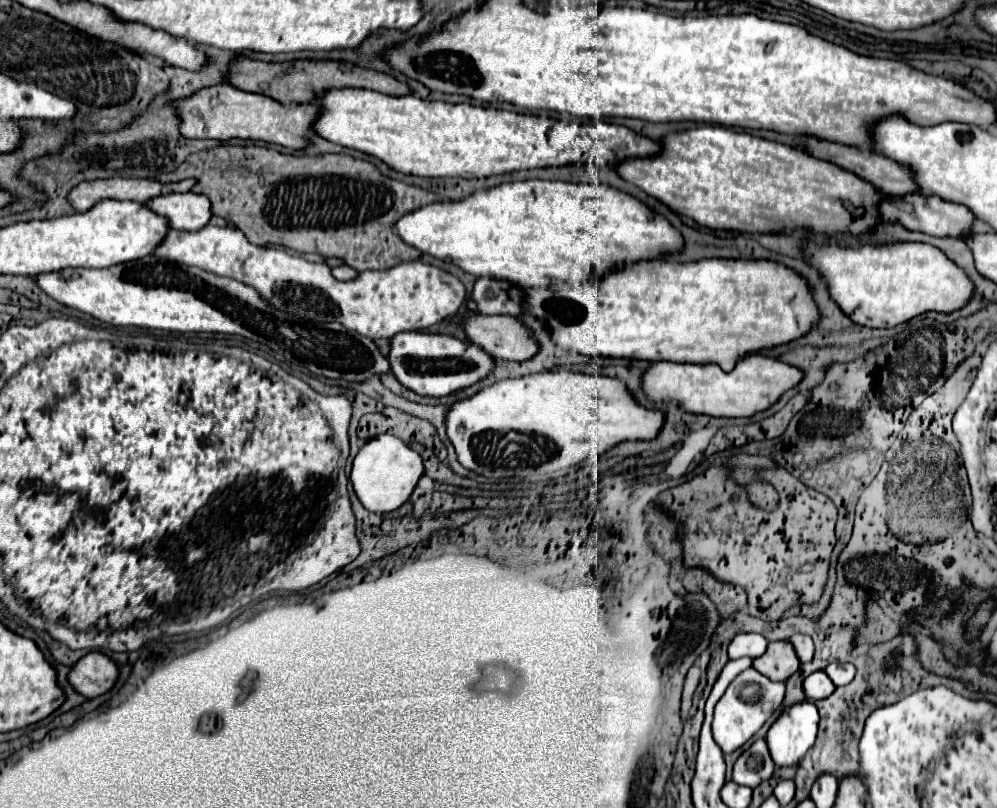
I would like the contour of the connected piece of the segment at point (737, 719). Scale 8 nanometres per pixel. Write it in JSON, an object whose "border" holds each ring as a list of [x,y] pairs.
{"border":[[[746,668],[744,672],[740,672],[734,678],[734,682],[728,686],[724,696],[718,700],[716,710],[714,710],[712,732],[722,752],[732,754],[742,744],[746,744],[764,726],[764,722],[772,716],[772,712],[782,706],[784,692],[786,692],[784,682],[772,682],[754,668]]]}

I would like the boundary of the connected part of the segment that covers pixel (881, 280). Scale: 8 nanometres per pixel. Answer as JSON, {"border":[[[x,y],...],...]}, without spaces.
{"border":[[[806,242],[808,264],[828,282],[832,298],[856,324],[894,328],[924,312],[952,314],[972,298],[974,284],[964,270],[930,244],[838,248]]]}

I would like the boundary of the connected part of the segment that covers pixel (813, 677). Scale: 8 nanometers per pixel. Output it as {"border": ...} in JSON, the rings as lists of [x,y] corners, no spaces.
{"border":[[[814,672],[804,680],[804,692],[806,692],[808,700],[828,698],[834,690],[836,690],[836,686],[824,672]]]}

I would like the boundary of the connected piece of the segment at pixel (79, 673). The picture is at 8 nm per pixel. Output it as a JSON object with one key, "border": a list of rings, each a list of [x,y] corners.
{"border":[[[90,652],[72,668],[68,680],[82,696],[96,698],[116,684],[118,674],[118,666],[112,658],[102,652]]]}

